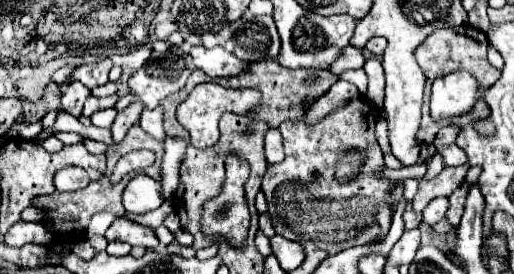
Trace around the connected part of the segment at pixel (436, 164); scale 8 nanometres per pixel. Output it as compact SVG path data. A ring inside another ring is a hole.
M436 154L436 156L428 162L428 172L426 172L426 176L424 176L424 178L428 178L428 180L430 180L430 178L436 178L436 176L444 170L444 166L446 166L446 164L444 164L442 156L440 156L440 154Z

